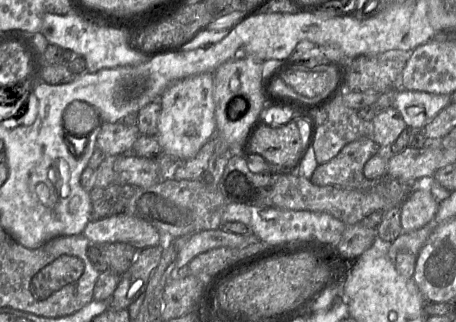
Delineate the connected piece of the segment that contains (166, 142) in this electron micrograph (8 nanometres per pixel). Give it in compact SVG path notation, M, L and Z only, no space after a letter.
M201 73L172 83L160 97L161 113L155 136L162 151L180 159L191 159L216 134L213 101L214 74Z

